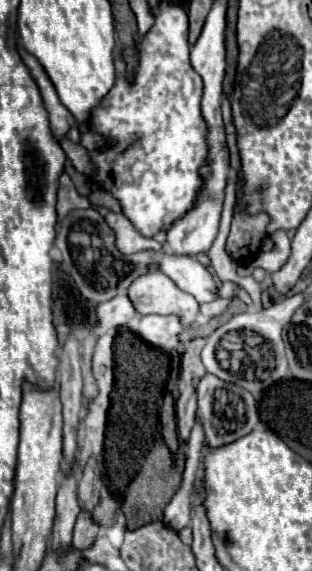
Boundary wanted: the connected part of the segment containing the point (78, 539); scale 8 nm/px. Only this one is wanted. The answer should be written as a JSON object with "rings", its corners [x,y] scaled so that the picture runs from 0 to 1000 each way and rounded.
{"rings":[[[260,897],[253,907],[247,907],[247,918],[240,918],[240,935],[234,935],[234,960],[247,963],[279,963],[298,956],[304,942],[317,935],[317,921],[298,918],[292,911],[292,900],[285,897]]]}

